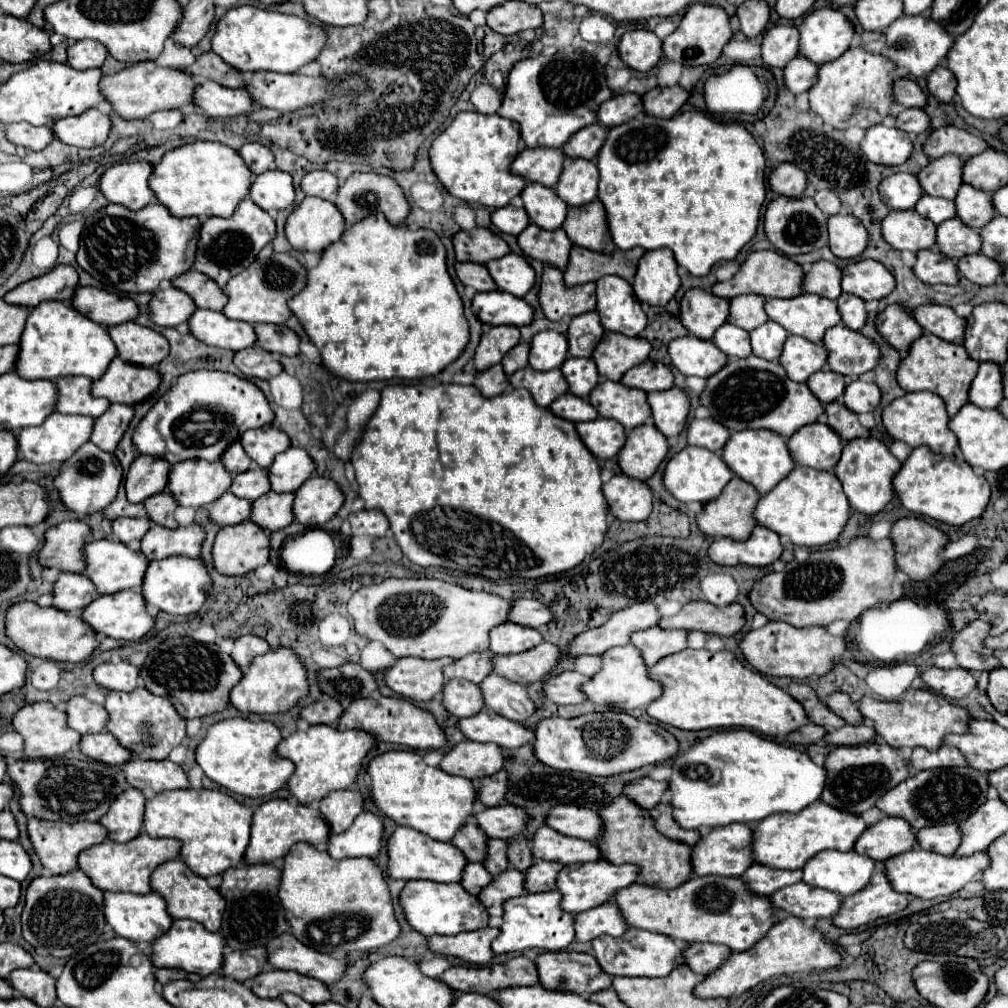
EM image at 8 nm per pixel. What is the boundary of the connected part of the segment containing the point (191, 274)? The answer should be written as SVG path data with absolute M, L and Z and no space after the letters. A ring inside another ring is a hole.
M191 269L185 275L179 275L177 279L173 279L171 283L175 287L183 289L185 293L189 293L199 309L223 311L223 307L227 303L227 295L223 293L223 289L217 287L217 283L213 283L213 279L209 279L207 275L201 275L199 271Z

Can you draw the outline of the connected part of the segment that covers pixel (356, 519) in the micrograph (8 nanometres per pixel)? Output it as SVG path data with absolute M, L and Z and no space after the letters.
M361 509L349 515L353 535L369 535L369 537L385 537L389 531L387 517L377 509Z

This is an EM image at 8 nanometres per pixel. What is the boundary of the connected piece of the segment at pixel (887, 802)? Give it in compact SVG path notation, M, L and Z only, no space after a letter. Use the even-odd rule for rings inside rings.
M971 767L933 769L901 781L897 787L889 789L881 799L877 799L875 807L889 817L905 819L915 831L919 831L921 827L931 827L937 823L963 823L987 801L987 789L987 775L981 775Z

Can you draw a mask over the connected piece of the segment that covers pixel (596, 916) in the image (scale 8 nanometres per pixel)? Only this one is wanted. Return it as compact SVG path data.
M613 903L593 907L575 915L575 941L585 943L599 935L619 937L627 931L627 923Z

